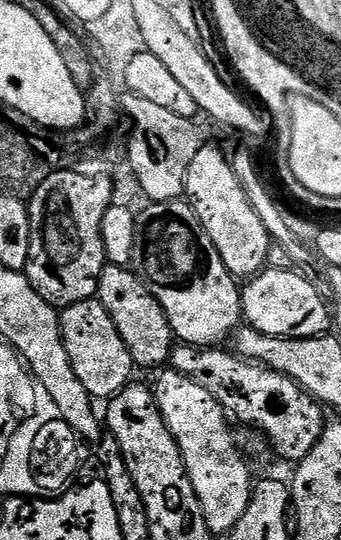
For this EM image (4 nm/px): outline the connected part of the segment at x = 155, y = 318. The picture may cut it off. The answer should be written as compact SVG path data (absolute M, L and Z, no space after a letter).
M108 264L100 275L98 299L106 314L114 318L114 326L118 326L118 334L122 334L122 342L126 342L126 350L130 350L130 358L137 369L159 369L169 363L174 347L172 327L154 294L150 294L131 267Z

